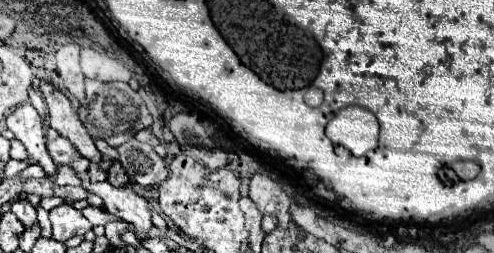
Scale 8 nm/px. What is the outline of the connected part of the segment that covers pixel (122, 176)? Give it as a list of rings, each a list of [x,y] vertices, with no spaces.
[[[113,162],[113,166],[109,168],[109,176],[107,176],[109,182],[113,182],[115,186],[119,186],[119,180],[129,180],[129,176],[125,174],[125,170],[121,168],[119,162]]]

